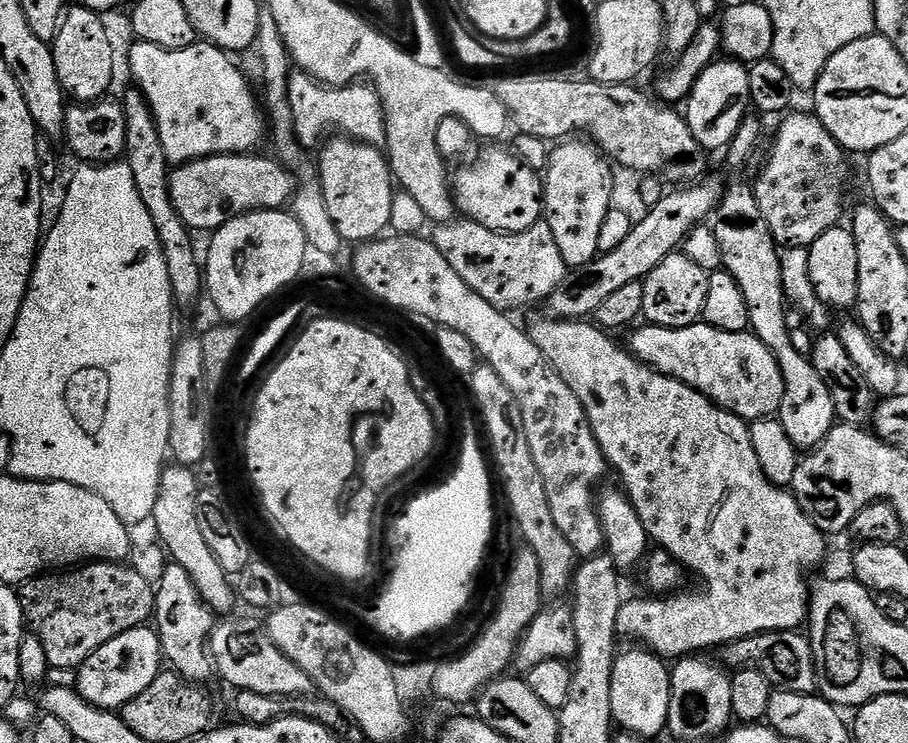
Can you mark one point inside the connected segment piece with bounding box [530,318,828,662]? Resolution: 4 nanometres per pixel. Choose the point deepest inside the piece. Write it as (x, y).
(688, 467)

